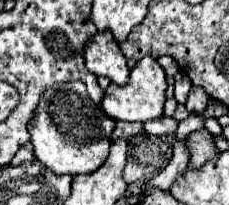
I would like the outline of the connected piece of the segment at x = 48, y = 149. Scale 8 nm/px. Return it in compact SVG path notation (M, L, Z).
M66 82L56 88L48 88L36 108L34 118L28 122L30 142L34 156L54 174L90 174L104 164L110 150L110 134L114 130L112 118L98 108L86 94L84 82Z

